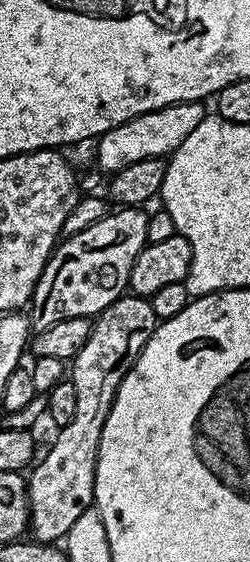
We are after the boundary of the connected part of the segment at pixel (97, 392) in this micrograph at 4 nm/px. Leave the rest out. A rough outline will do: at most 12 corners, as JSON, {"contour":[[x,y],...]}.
{"contour":[[144,296],[92,321],[71,362],[75,418],[27,476],[29,528],[53,544],[94,507],[119,386],[157,329]]}

